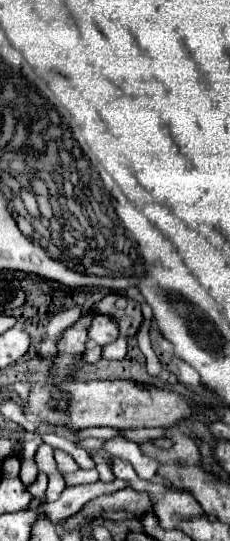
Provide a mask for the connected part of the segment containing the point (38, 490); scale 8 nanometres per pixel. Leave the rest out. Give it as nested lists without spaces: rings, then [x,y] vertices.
[[[39,472],[35,484],[29,488],[29,492],[35,496],[39,502],[45,500],[45,492],[48,486],[48,476],[44,472]]]

